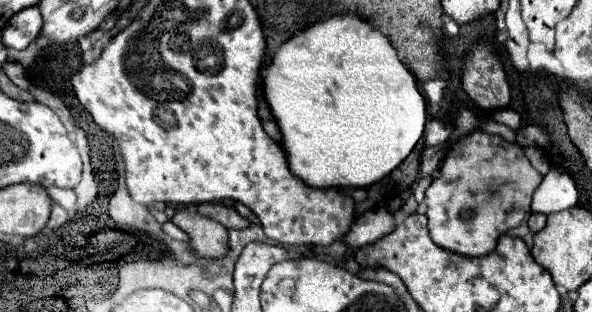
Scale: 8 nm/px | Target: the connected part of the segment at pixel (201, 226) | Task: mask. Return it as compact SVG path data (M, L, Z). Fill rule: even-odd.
M179 210L171 220L175 226L189 234L189 248L197 258L219 260L229 252L227 228L215 220L187 210Z

